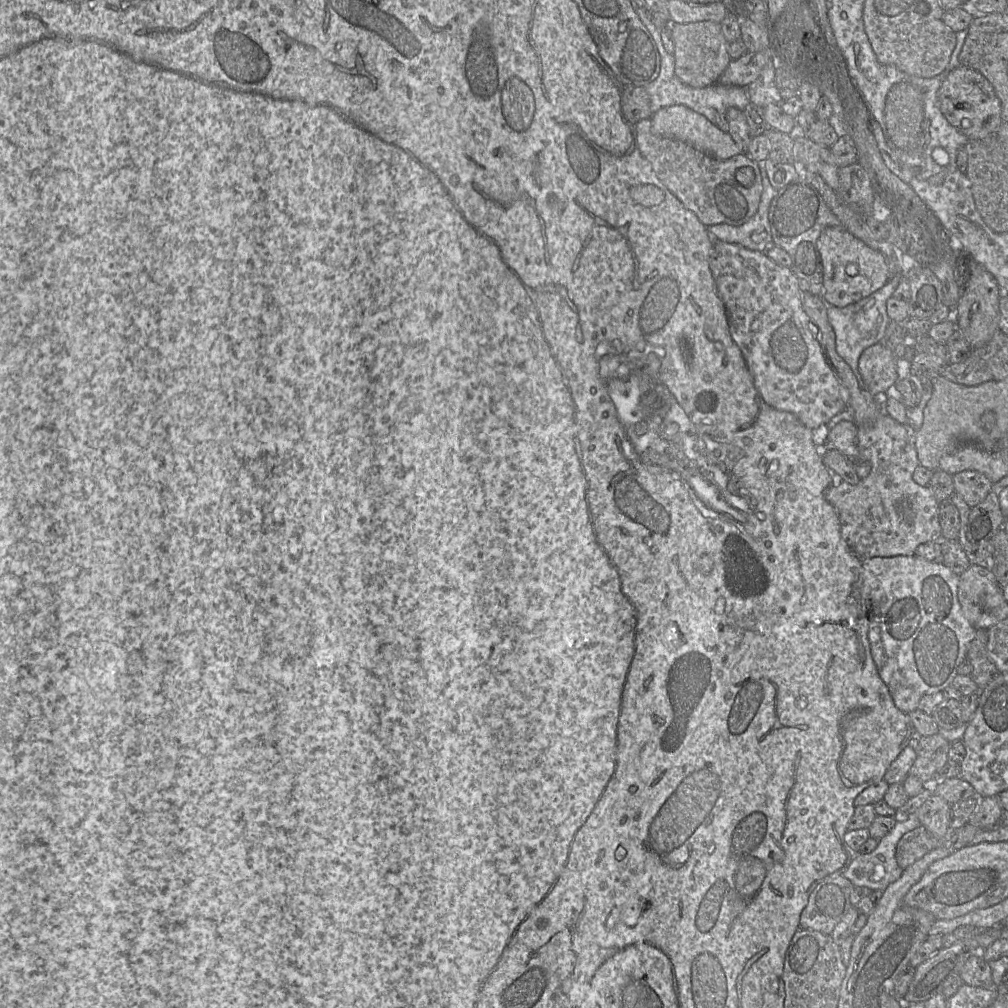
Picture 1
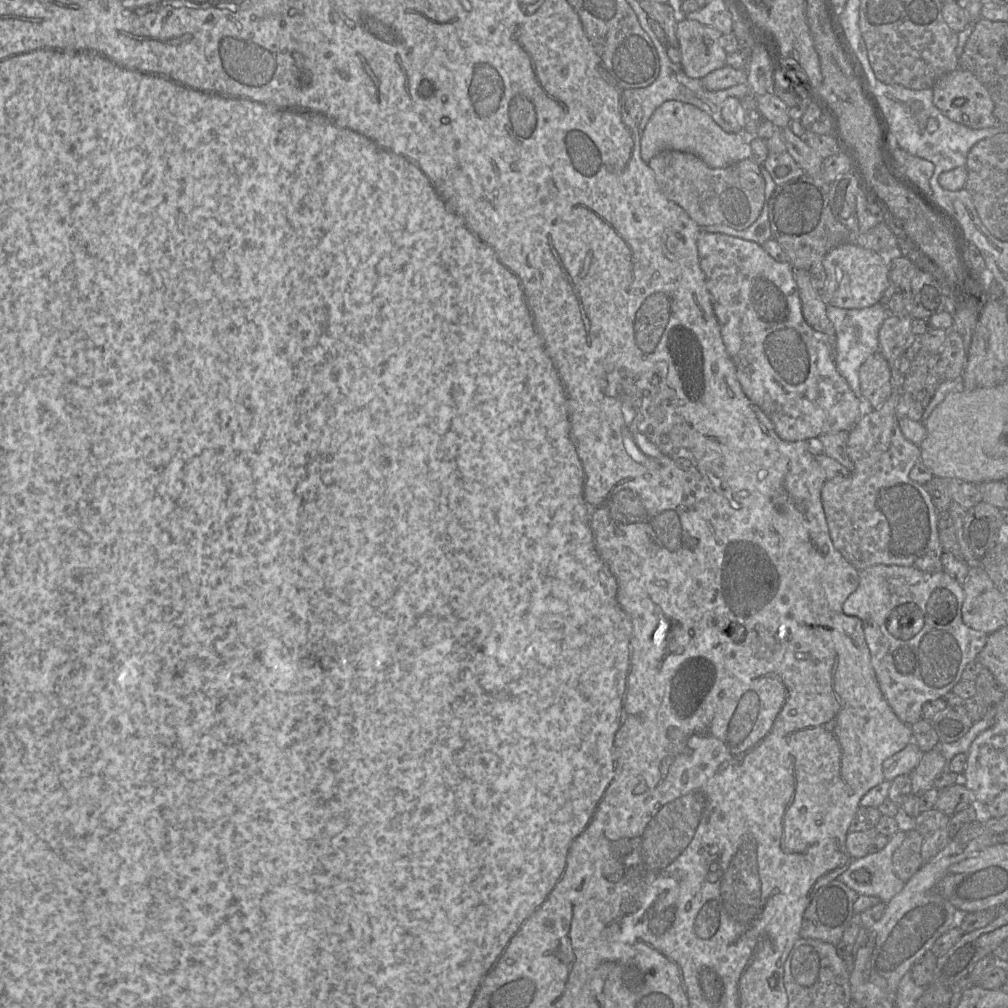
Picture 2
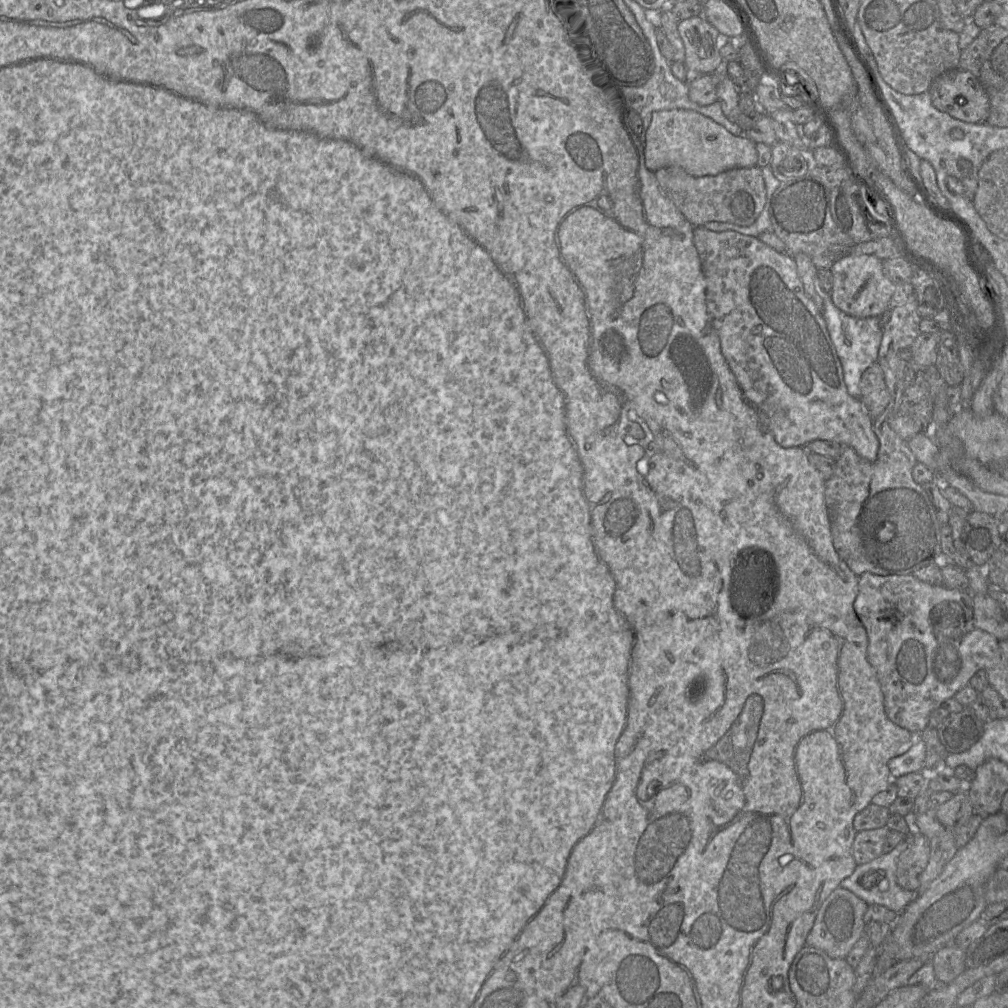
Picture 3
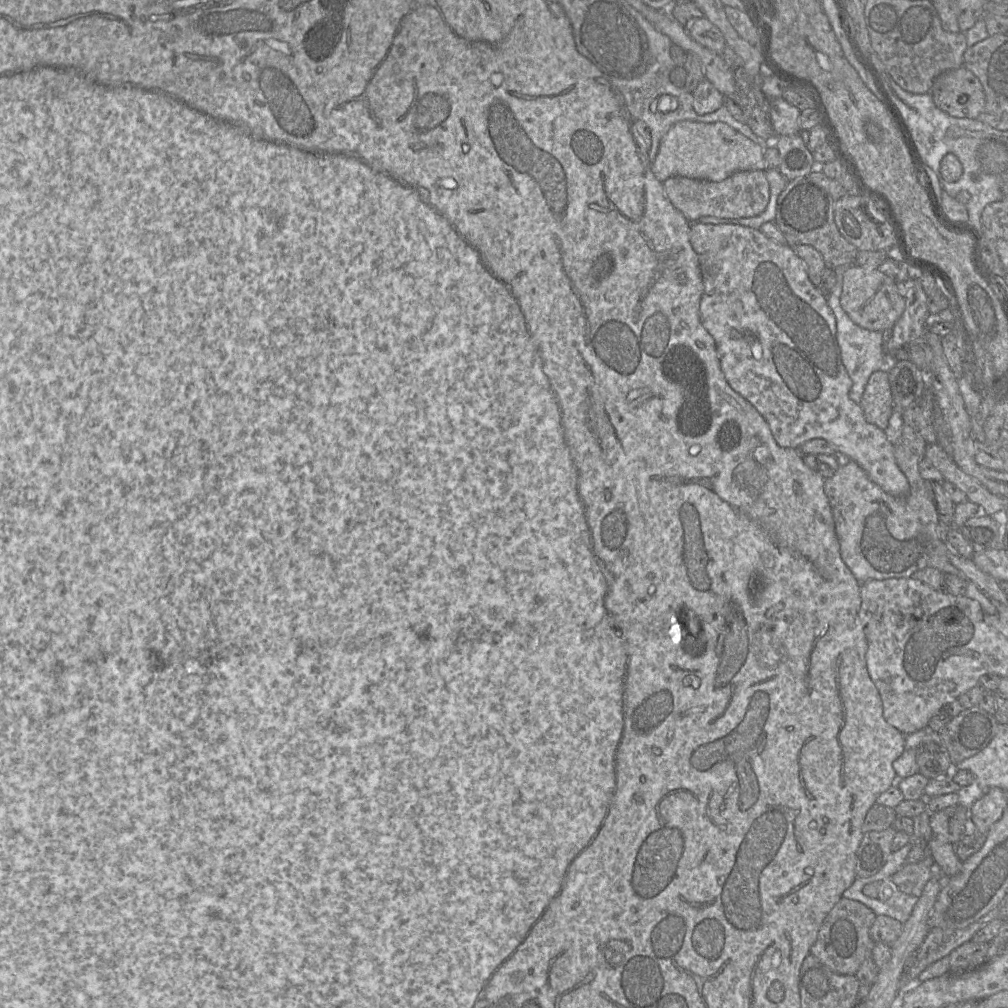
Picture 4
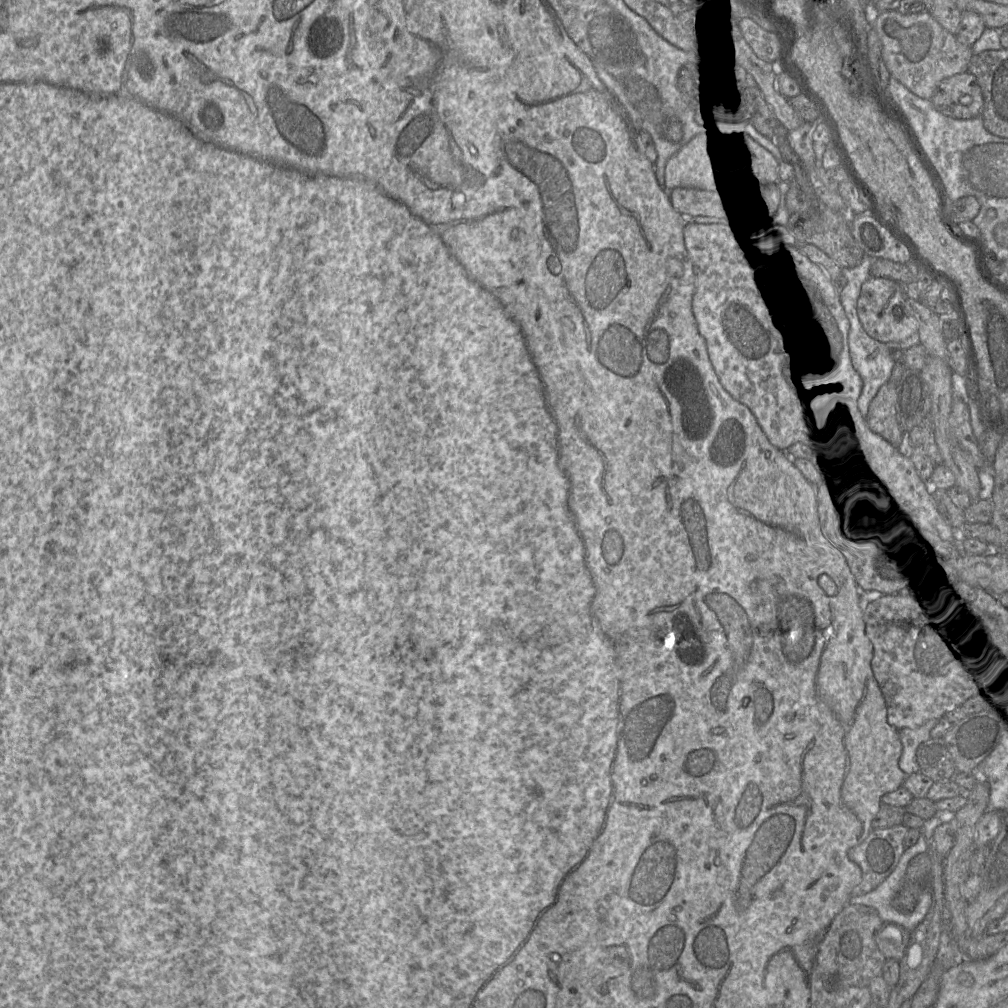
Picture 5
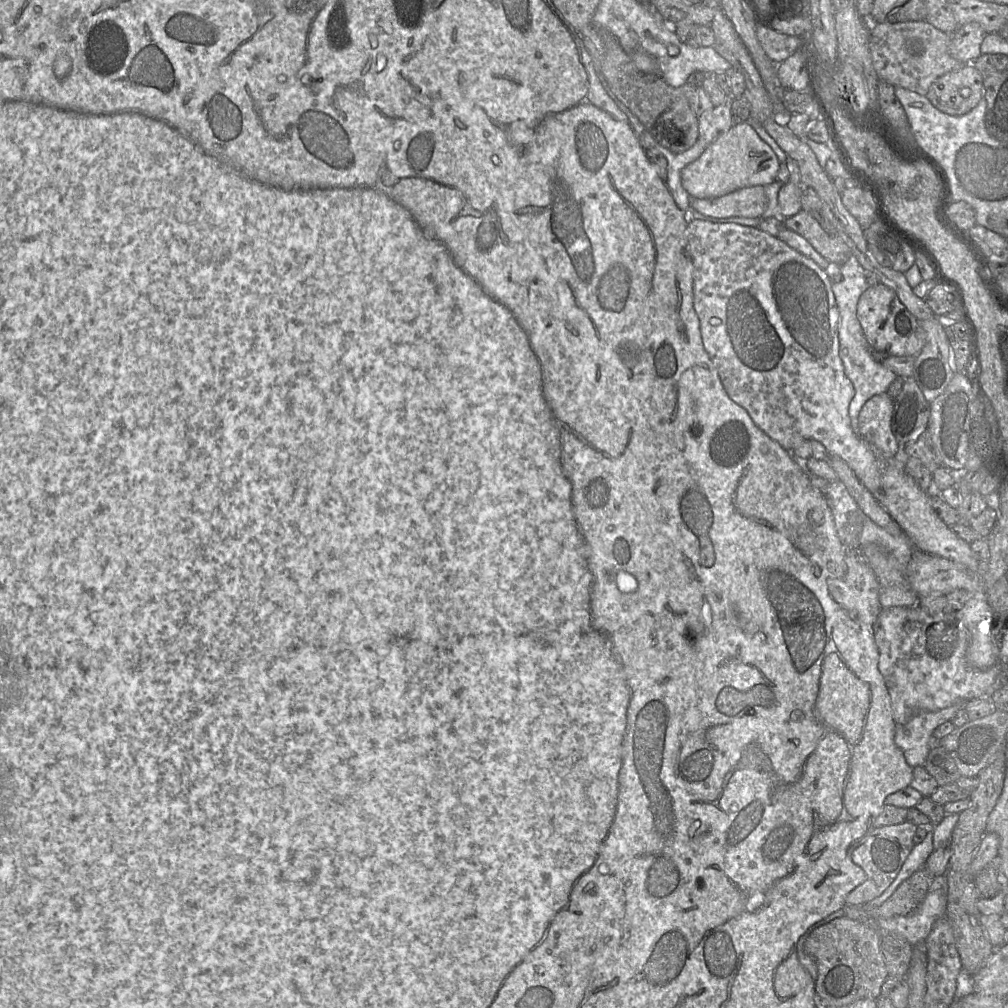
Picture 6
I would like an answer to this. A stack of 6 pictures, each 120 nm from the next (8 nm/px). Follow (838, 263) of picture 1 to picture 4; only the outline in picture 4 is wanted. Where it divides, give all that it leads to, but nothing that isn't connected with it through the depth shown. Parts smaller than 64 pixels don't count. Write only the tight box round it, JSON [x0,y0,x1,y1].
[840,264,905,332]

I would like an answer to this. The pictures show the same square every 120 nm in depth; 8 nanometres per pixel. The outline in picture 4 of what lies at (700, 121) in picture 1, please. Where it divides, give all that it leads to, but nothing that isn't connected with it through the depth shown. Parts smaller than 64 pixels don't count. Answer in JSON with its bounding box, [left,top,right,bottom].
[651,120,767,183]

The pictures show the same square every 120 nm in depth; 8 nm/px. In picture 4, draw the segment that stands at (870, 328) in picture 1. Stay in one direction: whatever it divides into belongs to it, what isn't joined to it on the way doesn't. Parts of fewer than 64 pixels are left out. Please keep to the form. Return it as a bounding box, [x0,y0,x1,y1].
[827,266,886,404]

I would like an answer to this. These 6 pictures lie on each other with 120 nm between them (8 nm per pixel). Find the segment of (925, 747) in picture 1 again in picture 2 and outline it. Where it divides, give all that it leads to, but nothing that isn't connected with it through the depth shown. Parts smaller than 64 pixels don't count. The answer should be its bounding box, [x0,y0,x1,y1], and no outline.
[909,748,948,797]

